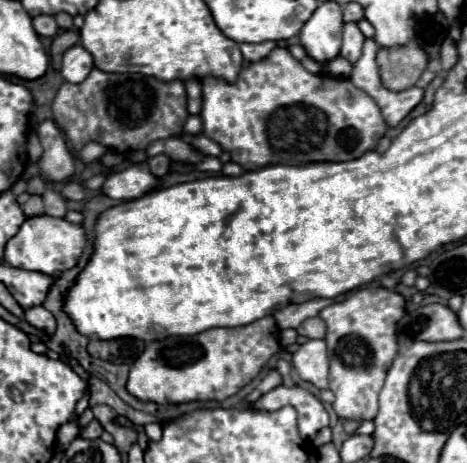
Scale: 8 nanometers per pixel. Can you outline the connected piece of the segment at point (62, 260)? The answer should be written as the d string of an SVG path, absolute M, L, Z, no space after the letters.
M38 215L38 217L26 219L18 235L8 241L4 259L10 267L52 275L52 273L60 273L74 267L84 249L84 243L86 243L86 233L80 225L68 223L66 219L58 219L58 217Z

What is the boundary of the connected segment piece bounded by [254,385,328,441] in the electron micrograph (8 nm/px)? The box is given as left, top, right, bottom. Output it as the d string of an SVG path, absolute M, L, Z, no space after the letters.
M276 387L260 401L254 403L258 409L276 411L280 407L292 405L298 411L298 429L304 441L312 441L322 427L328 427L328 413L322 403L302 387Z

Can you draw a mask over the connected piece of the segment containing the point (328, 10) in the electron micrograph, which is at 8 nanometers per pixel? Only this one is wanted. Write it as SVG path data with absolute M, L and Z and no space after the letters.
M332 1L320 3L300 29L300 43L314 61L324 65L340 53L342 27L342 7Z

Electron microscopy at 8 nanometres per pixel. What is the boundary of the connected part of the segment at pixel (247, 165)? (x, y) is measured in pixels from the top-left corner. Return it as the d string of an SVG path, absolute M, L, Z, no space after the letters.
M280 47L272 49L262 61L244 67L234 83L220 77L204 77L202 99L202 133L220 143L222 149L230 151L232 161L240 163L246 171L276 163L304 165L312 161L352 161L366 151L372 151L388 129L376 101L370 95L354 87L350 81L342 81L340 87L328 87L320 75L308 73L288 49Z

